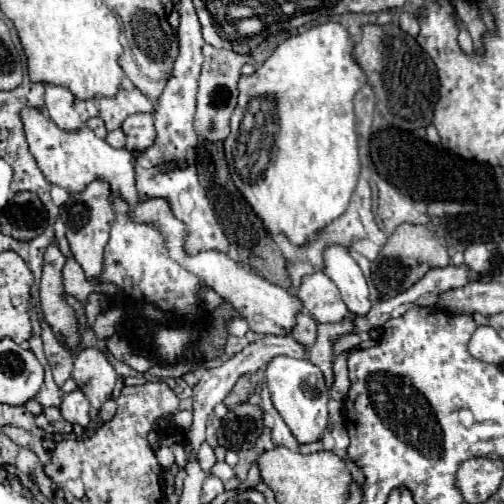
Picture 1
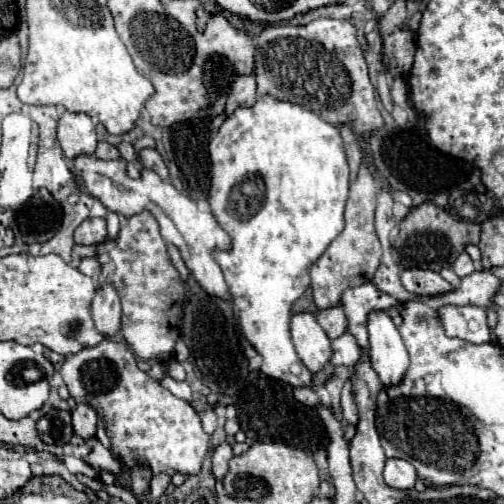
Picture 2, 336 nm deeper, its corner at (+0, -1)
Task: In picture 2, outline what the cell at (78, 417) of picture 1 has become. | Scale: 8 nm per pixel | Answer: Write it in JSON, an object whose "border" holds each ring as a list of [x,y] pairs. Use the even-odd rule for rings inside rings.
{"border":[[[78,403],[76,409],[72,409],[72,425],[74,425],[74,433],[88,439],[94,437],[96,433],[96,411],[86,405],[86,403]]]}

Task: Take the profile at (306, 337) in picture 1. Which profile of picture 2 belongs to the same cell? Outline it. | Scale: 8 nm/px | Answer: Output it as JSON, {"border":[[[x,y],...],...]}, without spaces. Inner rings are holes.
{"border":[[[340,307],[320,309],[320,311],[316,313],[316,319],[318,319],[318,323],[322,325],[322,329],[326,331],[326,335],[328,335],[330,339],[336,339],[336,337],[340,337],[340,335],[346,333],[348,323],[346,323],[344,311],[342,311]]]}

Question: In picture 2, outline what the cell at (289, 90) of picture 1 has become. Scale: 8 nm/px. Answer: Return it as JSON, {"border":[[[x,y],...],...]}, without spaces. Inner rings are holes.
{"border":[[[262,95],[252,107],[236,109],[210,145],[212,187],[210,209],[220,227],[232,237],[232,251],[216,251],[214,257],[222,267],[224,279],[240,313],[240,329],[250,345],[262,355],[262,373],[284,381],[292,387],[312,387],[314,375],[300,361],[290,339],[292,303],[310,285],[308,269],[344,229],[344,205],[348,199],[348,159],[340,137],[340,127],[324,121],[318,113],[304,105],[280,101],[272,95]]]}

